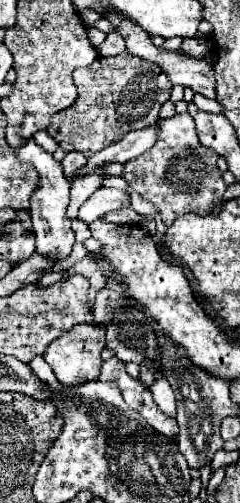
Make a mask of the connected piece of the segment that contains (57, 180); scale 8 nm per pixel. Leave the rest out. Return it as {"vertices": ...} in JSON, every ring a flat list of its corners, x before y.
{"vertices":[[26,140,20,148,16,148,16,158,24,162,32,162,40,174,40,188,30,198,32,230,38,244,36,250,40,254,50,254,56,260,62,260,72,252,72,246,74,246,74,232,72,232,70,220,66,218,66,208,70,202,70,180,62,174,60,162,54,160,54,156,48,154,44,148,40,148,34,140]]}

